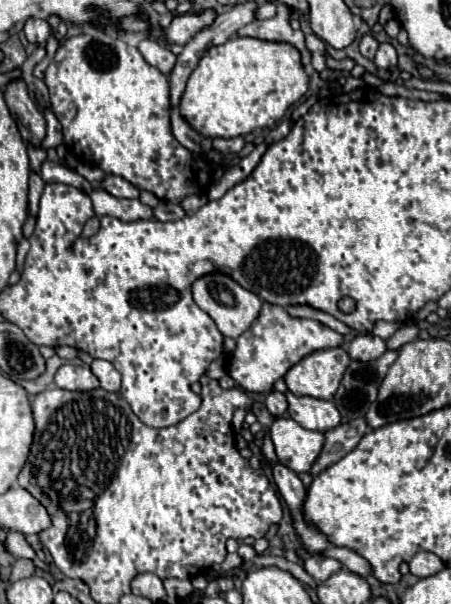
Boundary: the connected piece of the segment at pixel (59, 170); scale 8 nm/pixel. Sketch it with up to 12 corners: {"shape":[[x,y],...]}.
{"shape":[[44,161],[40,175],[46,183],[64,183],[84,193],[92,185],[76,171]]}

